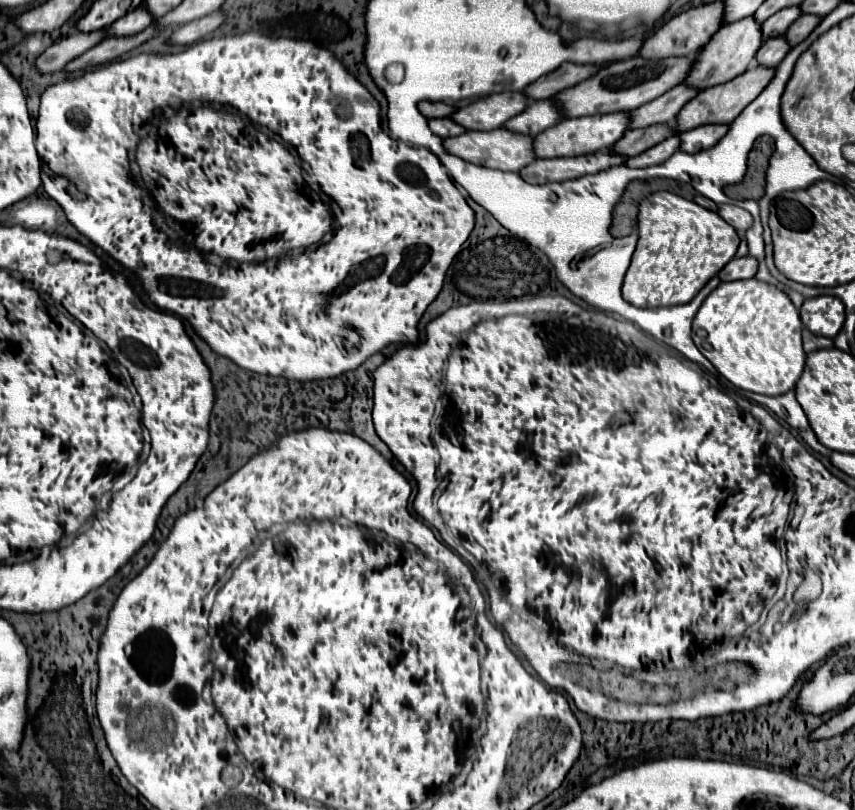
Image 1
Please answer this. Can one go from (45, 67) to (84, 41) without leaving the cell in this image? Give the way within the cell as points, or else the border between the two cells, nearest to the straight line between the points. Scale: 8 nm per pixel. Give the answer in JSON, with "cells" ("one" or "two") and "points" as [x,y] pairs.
{"cells":"one","points":[[64,56]]}

